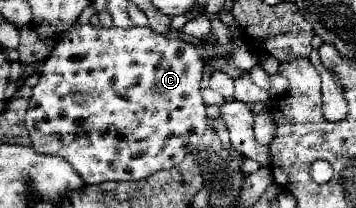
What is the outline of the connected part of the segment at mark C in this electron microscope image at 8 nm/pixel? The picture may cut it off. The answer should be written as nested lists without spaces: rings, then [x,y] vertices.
[[[75,24],[67,32],[67,38],[57,42],[51,56],[41,66],[39,82],[33,88],[33,96],[29,100],[25,126],[29,130],[35,152],[65,158],[75,168],[75,172],[79,172],[81,178],[87,180],[85,184],[101,184],[107,180],[143,180],[145,176],[153,174],[153,172],[169,170],[175,164],[179,164],[189,152],[193,152],[195,144],[203,136],[209,120],[207,120],[205,104],[203,104],[203,98],[199,92],[201,76],[203,76],[203,60],[199,58],[193,44],[187,44],[187,42],[177,40],[177,38],[167,38],[163,34],[153,32],[151,28],[139,28],[139,26],[133,26],[133,28],[95,28],[91,24],[87,24],[87,26]]]

